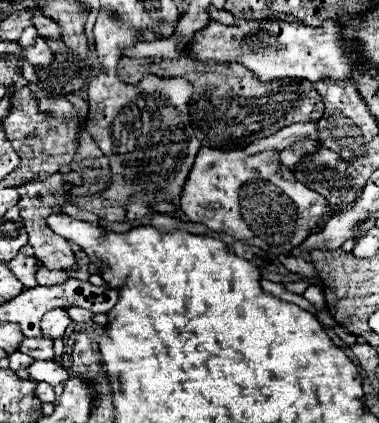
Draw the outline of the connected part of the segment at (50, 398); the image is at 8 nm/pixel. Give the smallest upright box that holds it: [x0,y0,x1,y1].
[34,382,56,402]

